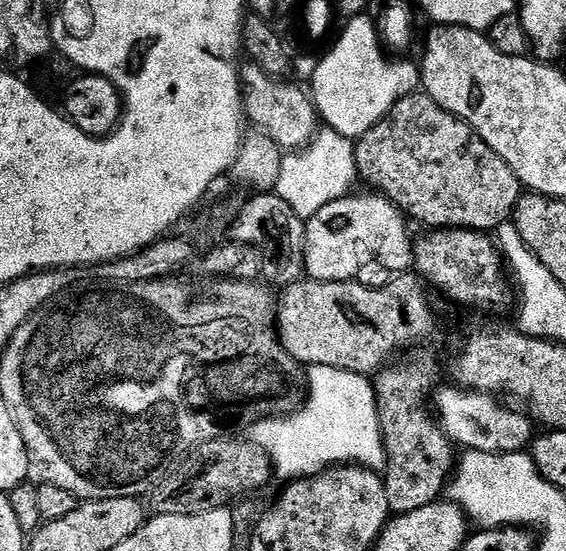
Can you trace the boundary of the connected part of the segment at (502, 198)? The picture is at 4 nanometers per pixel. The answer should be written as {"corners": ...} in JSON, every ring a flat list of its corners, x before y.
{"corners":[[407,94,389,112,388,117,360,137,355,148,356,173,368,185,365,187,383,194,413,223,416,221,428,226,424,228,496,232,515,215,516,202,520,199,522,187,510,164,506,164,506,160,502,160,498,152,484,143,482,136,476,134,470,123,455,118,428,94]]}

